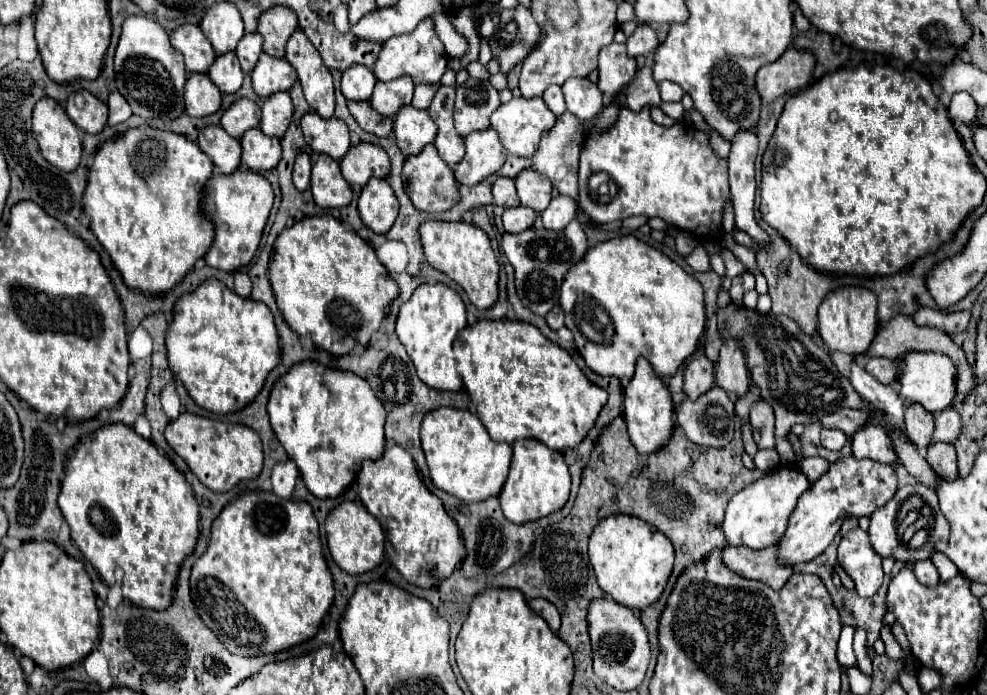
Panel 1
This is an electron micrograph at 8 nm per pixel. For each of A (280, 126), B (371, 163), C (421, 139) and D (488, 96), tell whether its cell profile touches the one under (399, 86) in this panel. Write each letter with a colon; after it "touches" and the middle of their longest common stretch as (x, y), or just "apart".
A: apart
B: apart
C: touches (400, 107)
D: apart

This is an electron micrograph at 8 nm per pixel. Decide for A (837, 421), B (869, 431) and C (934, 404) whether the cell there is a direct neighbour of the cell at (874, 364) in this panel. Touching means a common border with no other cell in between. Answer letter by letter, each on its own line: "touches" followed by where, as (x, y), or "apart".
A: apart
B: apart
C: touches (898, 369)

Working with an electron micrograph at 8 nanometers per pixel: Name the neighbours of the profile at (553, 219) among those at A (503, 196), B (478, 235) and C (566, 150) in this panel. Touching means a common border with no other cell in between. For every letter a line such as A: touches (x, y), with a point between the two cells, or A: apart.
A: apart
B: apart
C: touches (567, 195)

